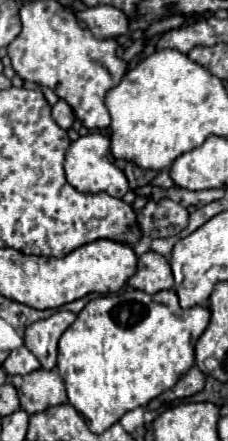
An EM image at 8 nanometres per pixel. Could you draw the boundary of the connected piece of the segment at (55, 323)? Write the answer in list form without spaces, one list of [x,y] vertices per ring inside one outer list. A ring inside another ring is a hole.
[[[60,310],[42,322],[34,322],[26,328],[24,344],[38,358],[44,370],[52,370],[56,366],[58,356],[58,340],[64,330],[74,322],[76,314]]]

